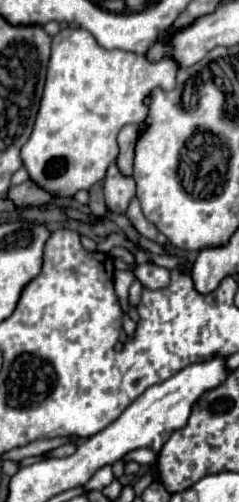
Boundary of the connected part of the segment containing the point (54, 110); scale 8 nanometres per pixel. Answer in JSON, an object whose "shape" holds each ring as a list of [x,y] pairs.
{"shape":[[[84,28],[60,30],[52,38],[52,56],[48,62],[46,88],[36,116],[36,124],[30,140],[22,148],[22,162],[28,170],[30,180],[54,198],[74,198],[76,192],[90,190],[94,182],[106,176],[108,166],[118,156],[116,134],[120,132],[120,128],[132,122],[142,122],[148,112],[142,100],[158,86],[162,90],[174,88],[176,72],[178,66],[174,64],[174,60],[160,60],[158,64],[150,64],[144,56],[124,50],[102,48]]]}

